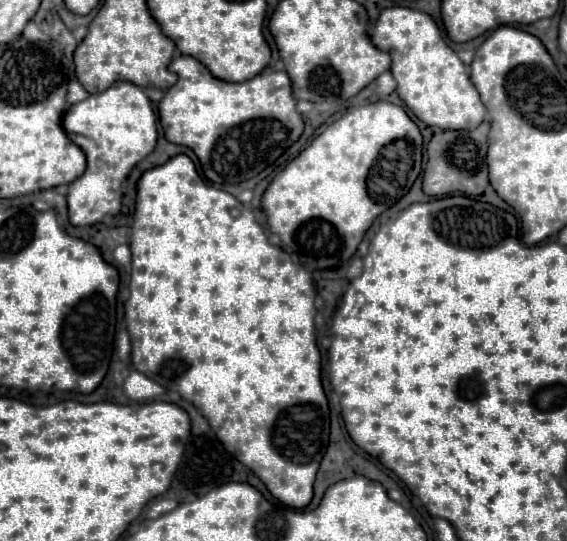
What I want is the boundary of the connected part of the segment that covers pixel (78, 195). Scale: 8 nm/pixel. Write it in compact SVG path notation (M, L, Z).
M116 82L108 90L72 104L64 116L64 128L88 158L86 172L68 188L70 222L84 226L102 222L106 214L118 214L122 208L122 182L154 150L158 140L156 114L150 98L132 82Z

